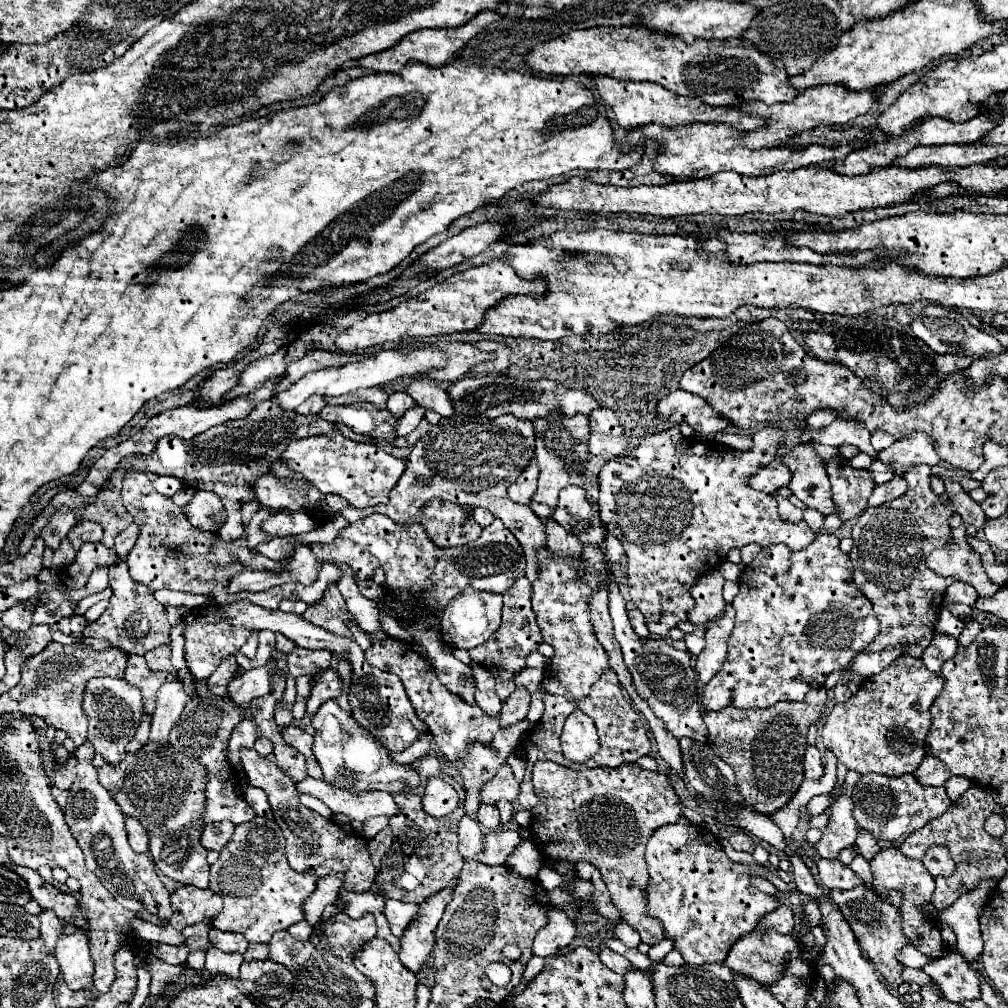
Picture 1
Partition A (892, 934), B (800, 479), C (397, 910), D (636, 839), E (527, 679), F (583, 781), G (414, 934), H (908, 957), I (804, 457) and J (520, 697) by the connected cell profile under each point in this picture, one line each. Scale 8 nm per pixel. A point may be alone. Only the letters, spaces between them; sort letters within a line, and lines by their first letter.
A
B I
C
D F
E
G
H
J

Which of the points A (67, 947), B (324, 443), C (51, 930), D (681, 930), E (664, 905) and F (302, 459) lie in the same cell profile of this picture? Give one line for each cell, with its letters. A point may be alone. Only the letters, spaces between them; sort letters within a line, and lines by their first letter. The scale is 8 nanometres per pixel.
A
B F
C
D E

